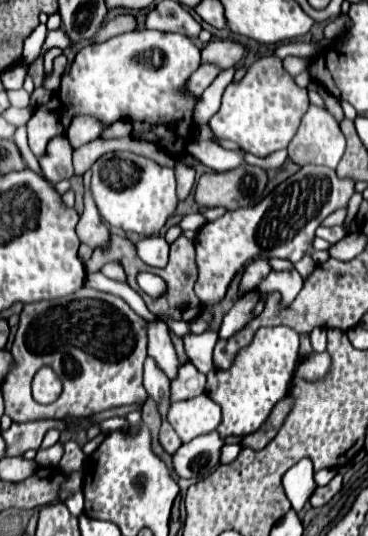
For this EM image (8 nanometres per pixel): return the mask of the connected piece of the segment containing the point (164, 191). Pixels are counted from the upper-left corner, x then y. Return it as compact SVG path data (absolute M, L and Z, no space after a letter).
M111 151L91 165L91 195L105 223L139 235L155 235L177 207L175 173L129 151Z

